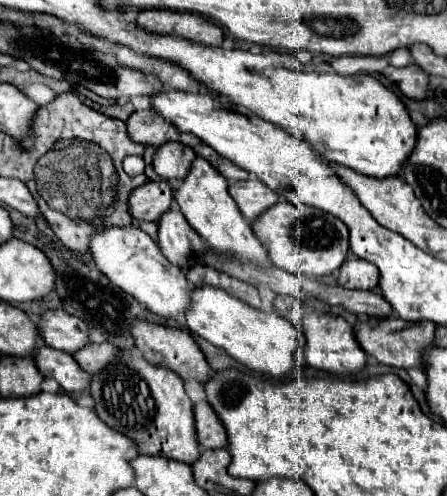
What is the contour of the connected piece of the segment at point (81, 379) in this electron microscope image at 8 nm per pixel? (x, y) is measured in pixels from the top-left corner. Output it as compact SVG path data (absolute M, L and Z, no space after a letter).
M42 346L40 352L36 352L34 362L38 364L38 370L46 378L54 378L68 394L84 392L90 386L92 374L82 372L82 368L78 368L76 360L66 352L54 350L50 346Z

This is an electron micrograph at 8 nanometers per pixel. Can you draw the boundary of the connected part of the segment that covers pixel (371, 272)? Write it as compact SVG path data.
M348 260L340 268L338 282L344 288L378 290L378 268L374 268L374 264L364 260Z

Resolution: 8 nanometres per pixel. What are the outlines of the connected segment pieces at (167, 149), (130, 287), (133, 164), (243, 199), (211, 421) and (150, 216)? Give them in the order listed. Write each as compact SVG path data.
M168 142L156 150L154 156L154 170L172 182L180 182L188 176L190 164L194 162L196 154L192 148L178 144L178 142Z
M136 224L96 232L90 240L90 252L98 270L114 280L118 288L130 292L150 312L162 316L164 320L178 320L188 312L192 286L186 274L178 266L170 264L160 252L158 244Z
M126 156L124 170L128 172L128 176L138 176L144 172L144 168L146 168L146 164L144 164L142 156Z
M260 180L232 182L230 196L236 200L240 212L250 224L254 224L254 220L258 220L258 216L266 212L266 208L274 206L280 200L280 196L276 192L270 192L270 188L266 188L266 184L262 184Z
M208 400L196 402L194 418L198 442L202 448L228 448L226 428L222 428L222 420L218 420L218 414L210 408Z
M148 182L130 194L128 206L136 220L158 220L164 212L172 208L174 188L166 182Z

